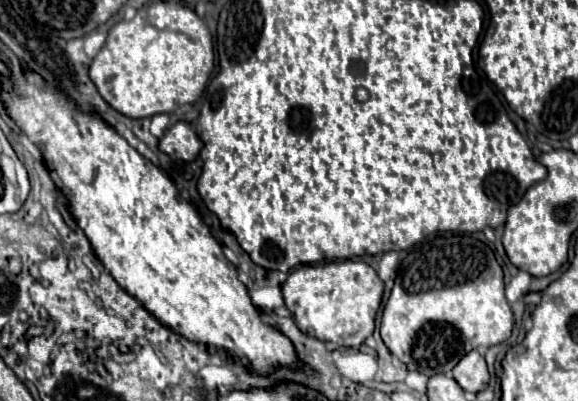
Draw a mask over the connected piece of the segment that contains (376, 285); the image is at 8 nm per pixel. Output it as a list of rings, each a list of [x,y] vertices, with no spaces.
[[[335,260],[335,262],[325,262],[325,264],[307,264],[299,266],[289,272],[289,278],[281,286],[283,290],[283,300],[287,310],[293,314],[297,328],[323,342],[335,342],[341,346],[359,346],[367,336],[373,334],[375,330],[375,316],[381,306],[383,298],[383,282],[377,276],[377,272],[361,262],[361,260]]]

